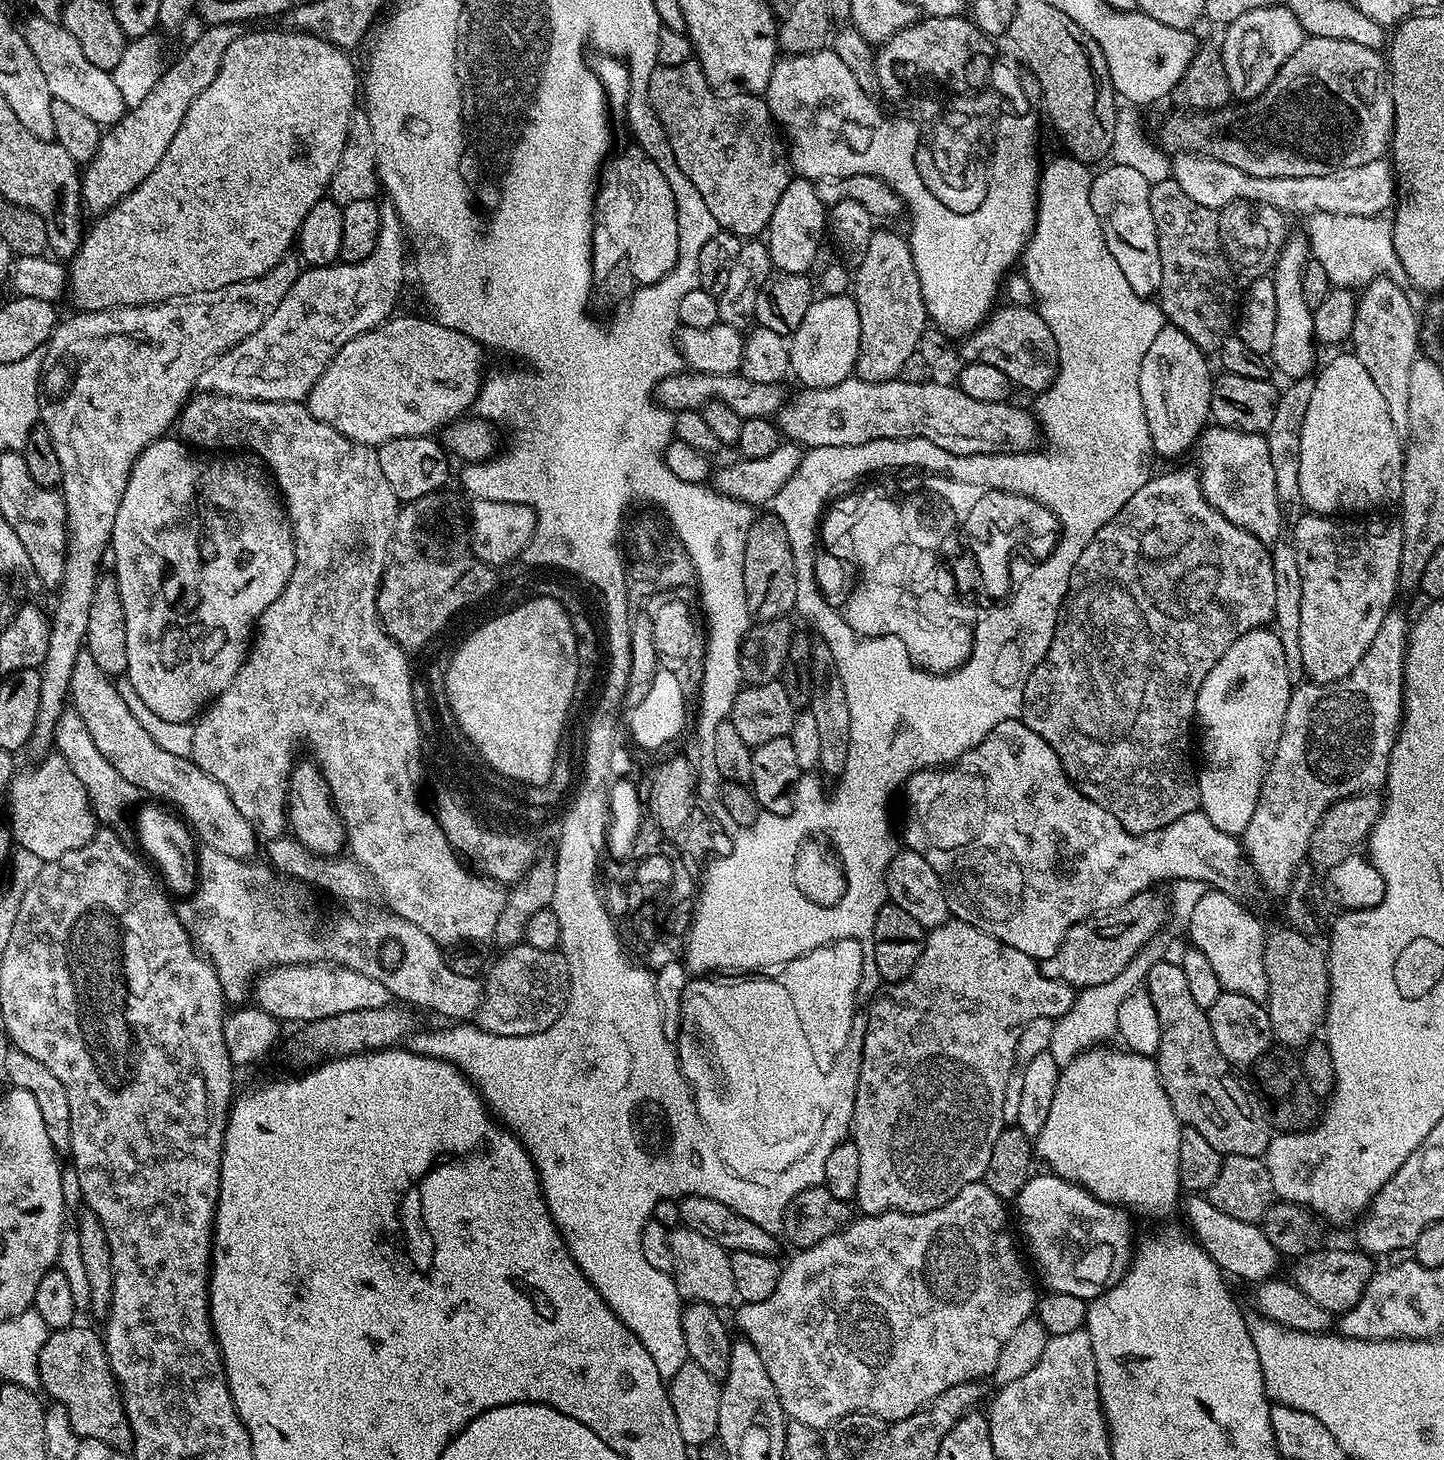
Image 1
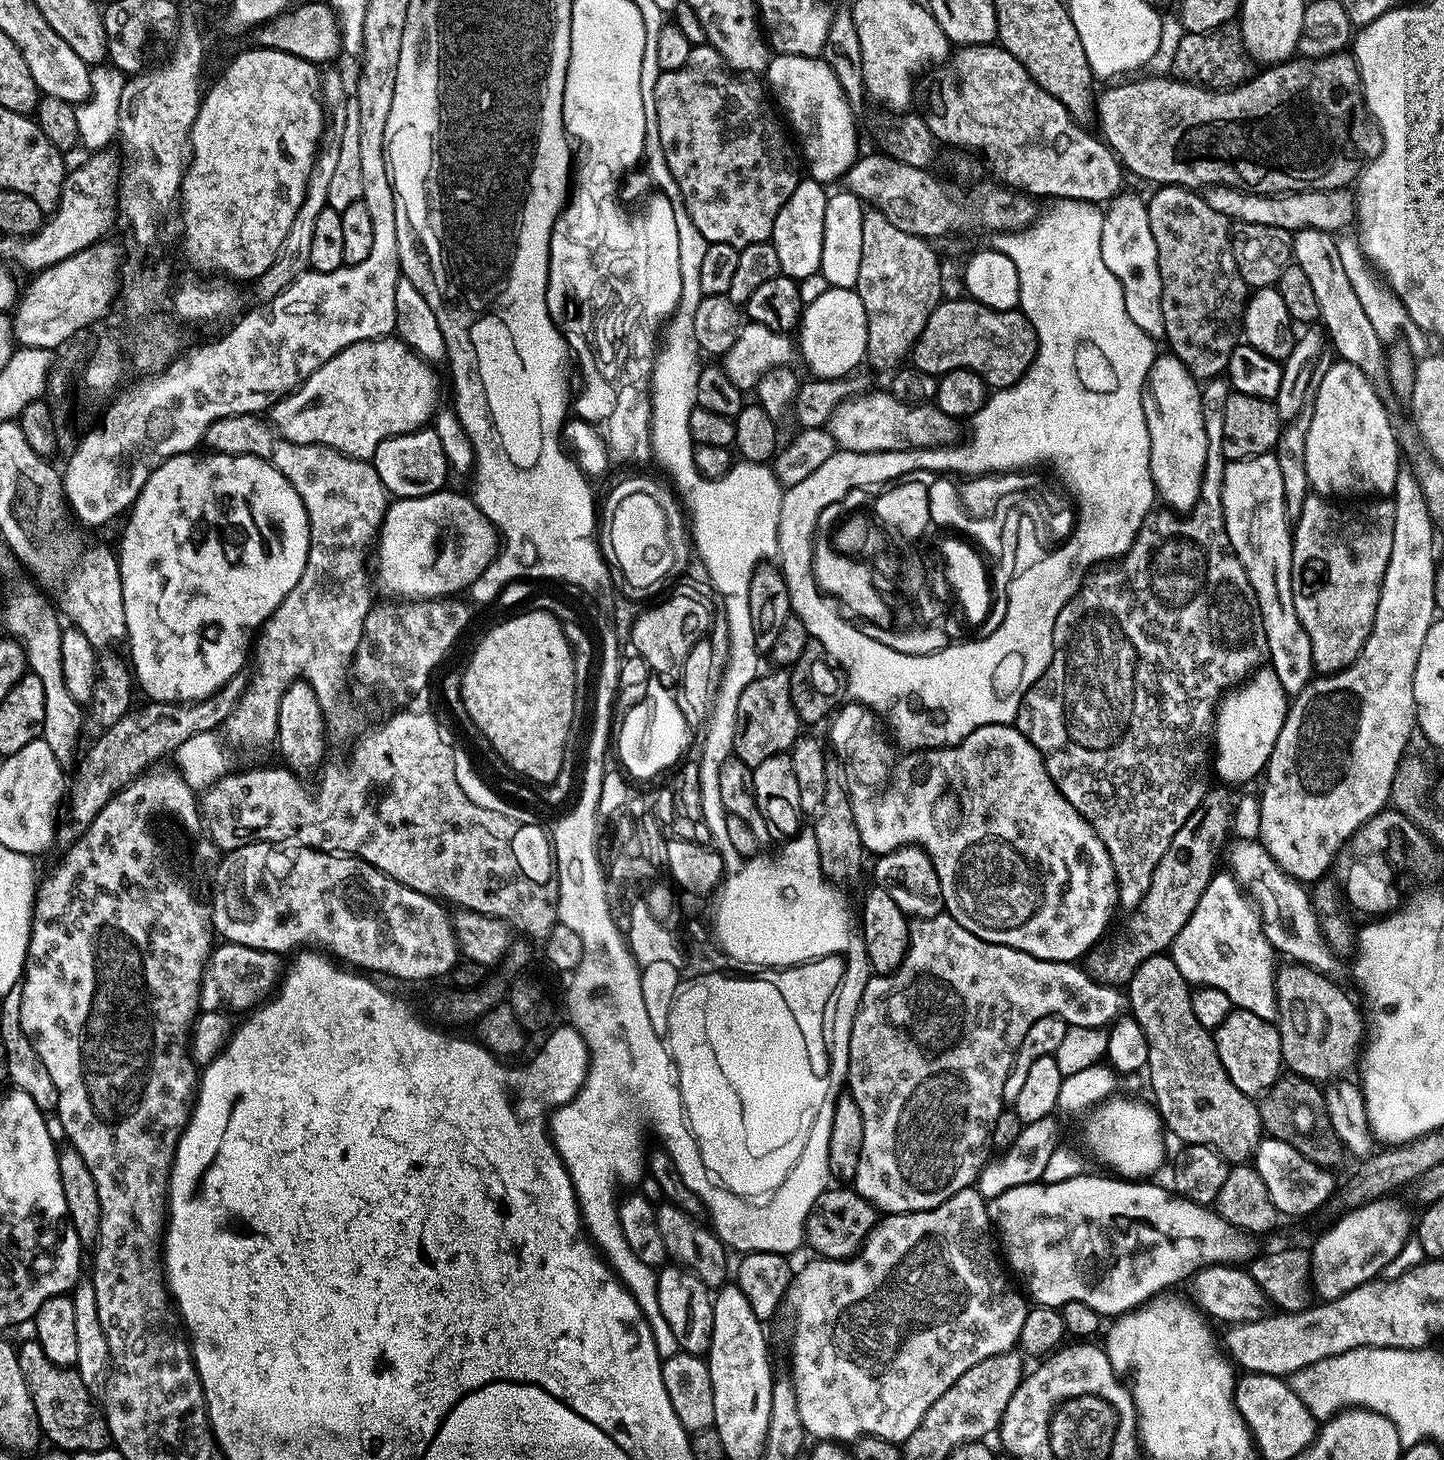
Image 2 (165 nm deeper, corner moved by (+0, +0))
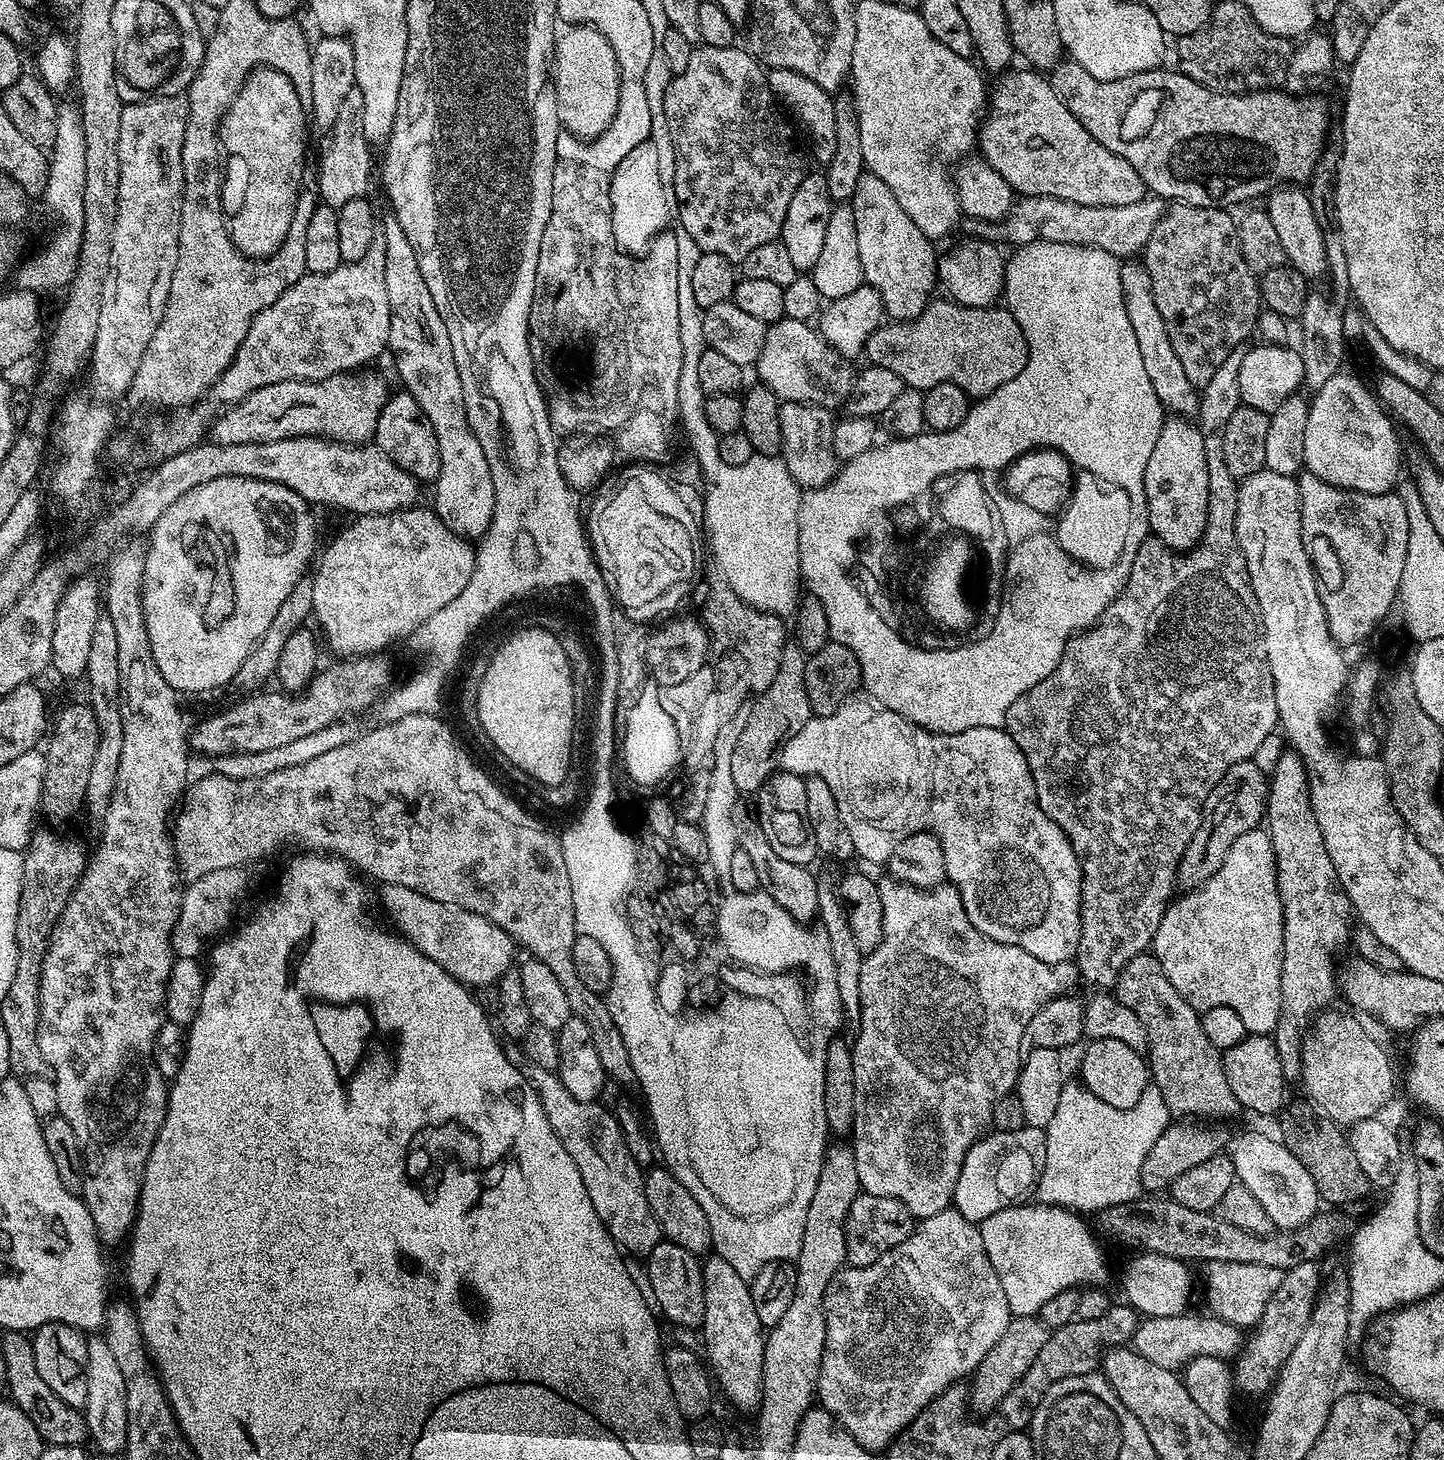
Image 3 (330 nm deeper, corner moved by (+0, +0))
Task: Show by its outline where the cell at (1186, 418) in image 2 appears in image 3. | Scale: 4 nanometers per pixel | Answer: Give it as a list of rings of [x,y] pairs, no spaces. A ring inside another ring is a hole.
[[[1183,416],[1165,419],[1146,465],[1144,493],[1148,499],[1149,529],[1166,547],[1187,550],[1202,538],[1208,521],[1207,475],[1204,436],[1199,427]]]

